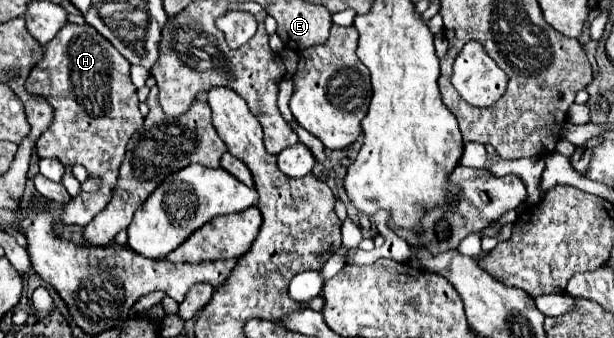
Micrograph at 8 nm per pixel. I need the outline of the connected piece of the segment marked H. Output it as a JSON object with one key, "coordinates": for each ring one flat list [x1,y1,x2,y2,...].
{"coordinates":[[67,22,47,44,43,60,31,70,25,88,43,96,53,108,53,122,39,136,35,150,39,158,57,158,65,166,81,164,89,176,101,178,99,192,79,194,63,206,61,224,87,226,111,200,117,184,119,166,131,136,143,126,137,90,129,76,129,62,89,24,75,26]]}

